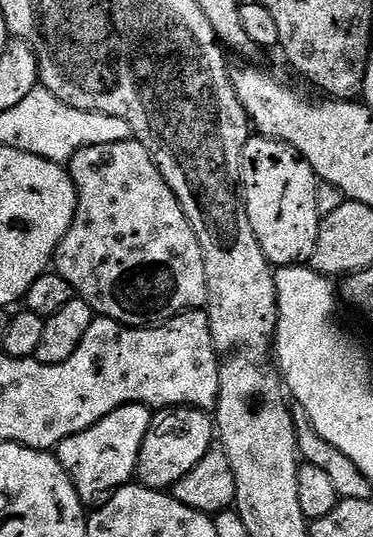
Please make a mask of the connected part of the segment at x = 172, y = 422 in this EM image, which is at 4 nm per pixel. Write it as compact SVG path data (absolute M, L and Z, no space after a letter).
M168 406L159 409L151 417L148 432L144 432L144 444L140 444L136 478L150 490L169 491L200 460L204 460L210 447L216 442L216 422L207 411L196 410L192 406Z

